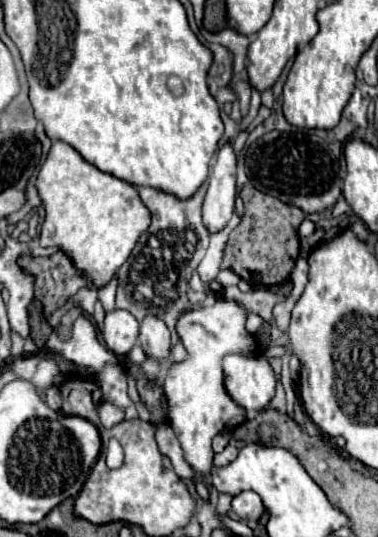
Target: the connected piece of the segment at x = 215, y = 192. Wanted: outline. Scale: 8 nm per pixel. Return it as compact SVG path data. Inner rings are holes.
M225 144L215 160L207 180L207 194L203 200L203 226L209 234L221 232L233 216L235 202L235 154L233 146Z

